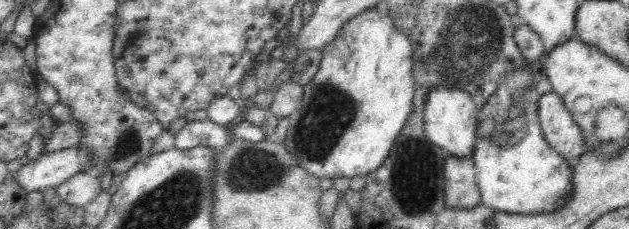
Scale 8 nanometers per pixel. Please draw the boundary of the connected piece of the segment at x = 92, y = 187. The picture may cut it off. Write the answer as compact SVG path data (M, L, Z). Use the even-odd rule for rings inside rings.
M79 172L55 189L61 201L73 206L84 207L96 199L97 195L100 195L101 179L88 173Z

